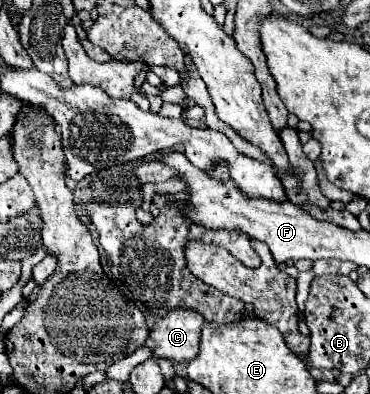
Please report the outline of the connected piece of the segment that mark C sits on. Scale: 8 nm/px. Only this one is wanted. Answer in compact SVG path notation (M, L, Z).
M175 309L151 329L145 347L153 351L155 361L169 359L175 363L189 363L199 353L199 331L203 323L199 313Z

